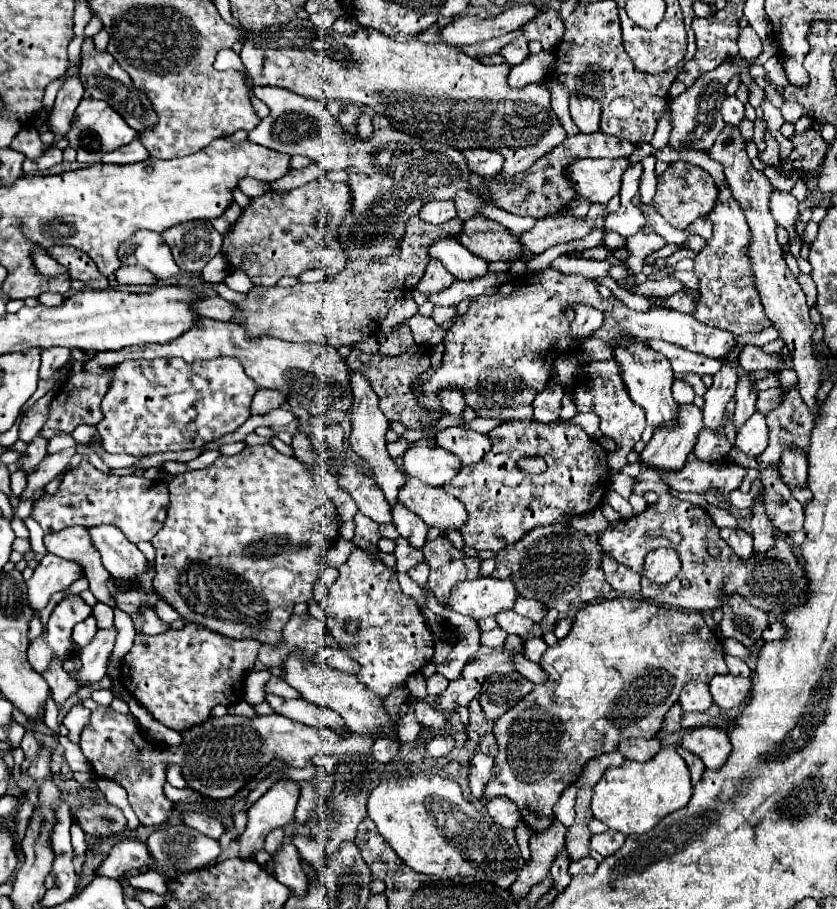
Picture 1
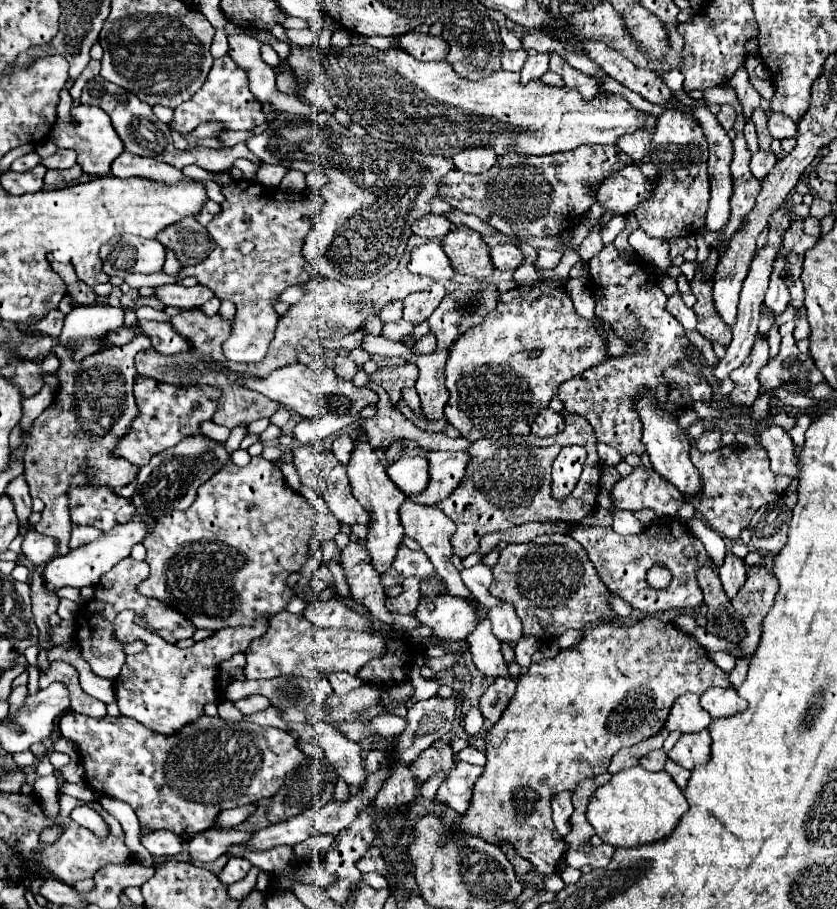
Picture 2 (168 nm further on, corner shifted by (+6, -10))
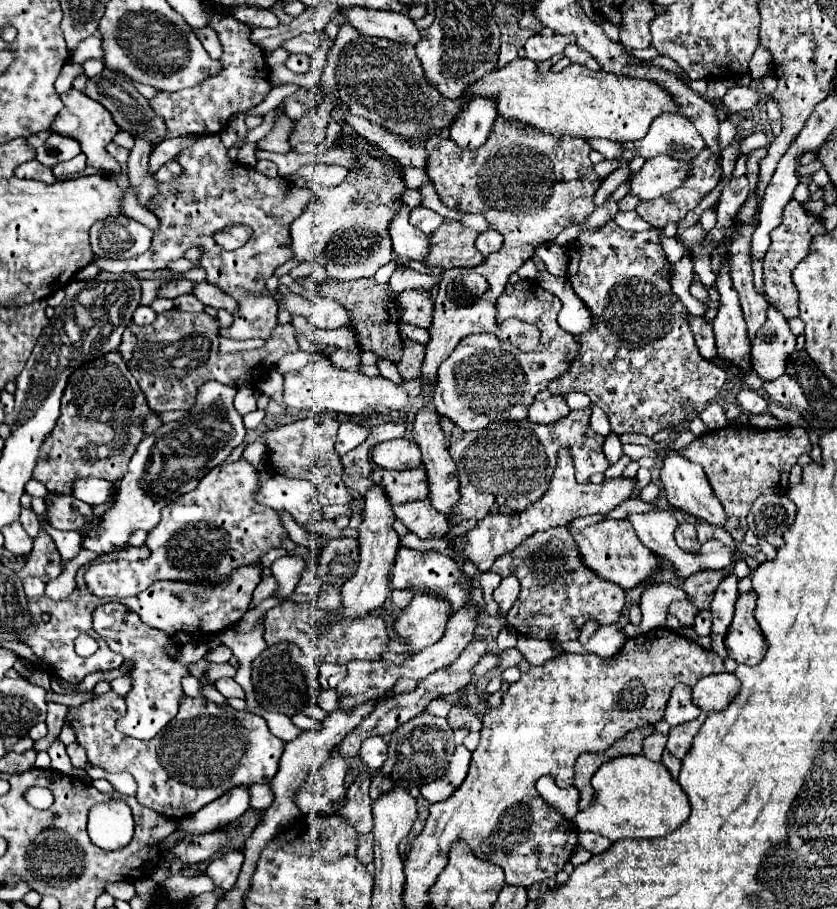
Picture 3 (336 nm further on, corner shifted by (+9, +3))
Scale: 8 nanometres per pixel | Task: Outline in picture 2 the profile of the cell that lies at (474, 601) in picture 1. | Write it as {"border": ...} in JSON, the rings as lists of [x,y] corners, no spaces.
{"border":[[[446,593],[426,595],[420,599],[416,619],[432,629],[440,641],[462,641],[478,621],[478,609],[468,601],[458,601]]]}

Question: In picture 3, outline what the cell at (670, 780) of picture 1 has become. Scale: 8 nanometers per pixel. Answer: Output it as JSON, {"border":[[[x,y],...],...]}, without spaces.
{"border":[[[621,756],[605,762],[591,778],[591,786],[595,790],[591,806],[575,816],[575,824],[579,826],[579,830],[601,834],[613,842],[621,838],[661,838],[677,830],[689,818],[689,800],[681,786],[671,778],[661,762],[647,760],[645,756]]]}

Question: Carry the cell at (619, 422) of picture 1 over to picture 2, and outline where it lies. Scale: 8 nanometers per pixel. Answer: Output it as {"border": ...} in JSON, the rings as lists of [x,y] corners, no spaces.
{"border":[[[610,243],[596,257],[588,261],[592,297],[596,301],[596,317],[602,319],[614,335],[636,349],[636,355],[608,357],[602,365],[594,365],[578,377],[566,381],[558,389],[558,399],[570,413],[584,415],[596,431],[598,441],[620,451],[622,457],[634,453],[644,455],[642,421],[634,409],[634,395],[642,389],[656,395],[658,407],[678,417],[696,401],[710,403],[714,399],[714,385],[696,373],[686,373],[678,361],[688,359],[686,349],[690,341],[674,315],[666,311],[666,295],[658,287],[656,273],[636,257],[622,257]]]}

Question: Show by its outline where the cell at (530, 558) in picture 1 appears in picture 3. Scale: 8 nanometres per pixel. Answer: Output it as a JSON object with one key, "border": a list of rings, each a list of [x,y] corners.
{"border":[[[565,526],[535,532],[535,536],[523,540],[515,552],[499,556],[491,572],[497,572],[501,578],[511,574],[519,578],[521,592],[507,614],[507,622],[529,638],[553,642],[577,638],[587,618],[595,618],[599,624],[613,624],[619,620],[625,606],[623,588],[595,576],[591,568],[583,568],[583,560],[579,560],[579,552],[575,552],[575,540],[571,540],[571,532]]]}

